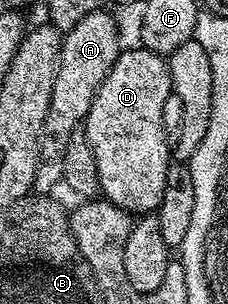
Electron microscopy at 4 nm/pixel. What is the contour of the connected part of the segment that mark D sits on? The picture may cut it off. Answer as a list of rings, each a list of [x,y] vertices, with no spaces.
[[[143,46],[121,50],[110,73],[96,91],[90,113],[82,124],[89,144],[93,147],[100,190],[103,198],[112,206],[121,207],[129,213],[152,213],[159,208],[162,189],[166,189],[166,169],[170,162],[170,138],[164,132],[164,106],[172,98],[172,78],[165,56],[145,51]]]

